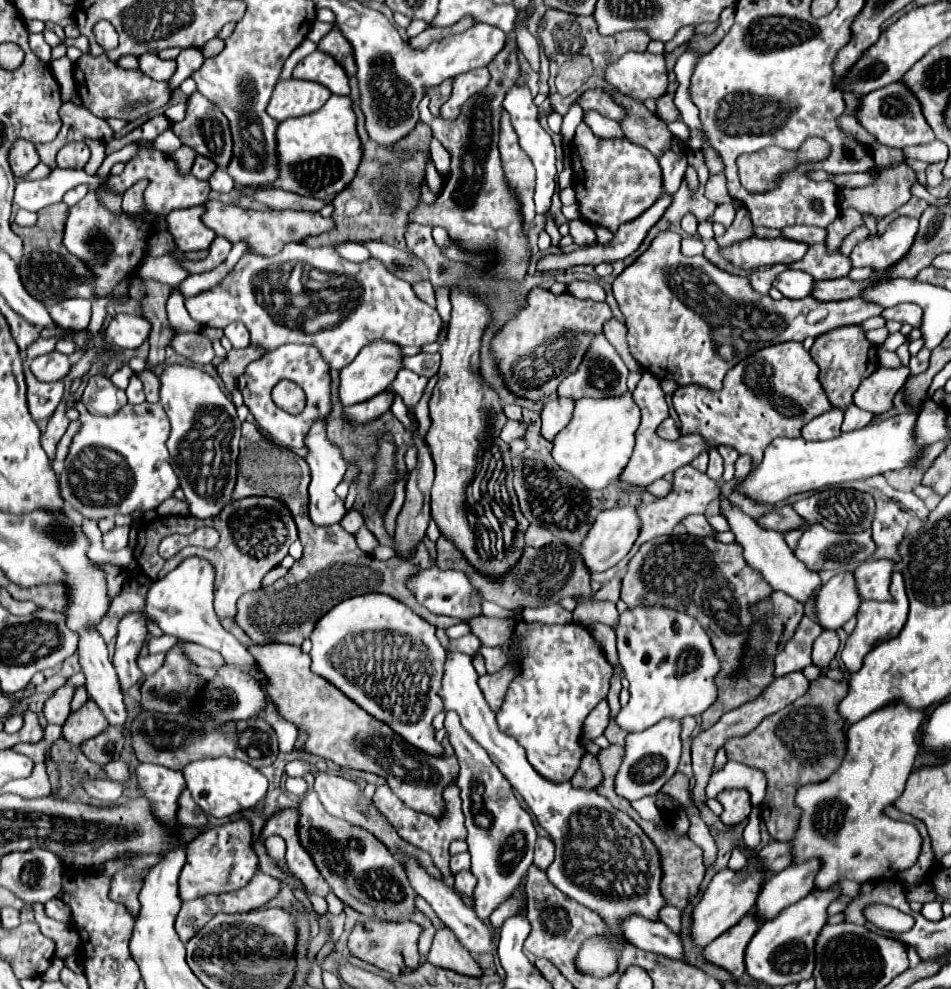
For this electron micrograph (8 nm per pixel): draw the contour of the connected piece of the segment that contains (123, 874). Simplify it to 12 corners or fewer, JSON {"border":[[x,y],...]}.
{"border":[[159,855],[129,857],[111,885],[111,899],[137,915],[143,873],[161,861]]}

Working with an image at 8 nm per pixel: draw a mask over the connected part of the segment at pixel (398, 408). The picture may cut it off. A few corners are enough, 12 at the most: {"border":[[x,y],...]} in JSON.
{"border":[[385,389],[393,395],[391,413],[399,417],[401,423],[409,431],[413,431],[411,421],[407,417],[407,409],[403,399],[393,391]]}

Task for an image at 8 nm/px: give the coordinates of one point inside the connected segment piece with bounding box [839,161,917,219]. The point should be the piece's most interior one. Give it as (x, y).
(891, 188)

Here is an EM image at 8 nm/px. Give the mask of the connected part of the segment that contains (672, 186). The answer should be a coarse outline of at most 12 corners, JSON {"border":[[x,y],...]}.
{"border":[[673,151],[659,157],[663,193],[675,195],[687,157]]}

